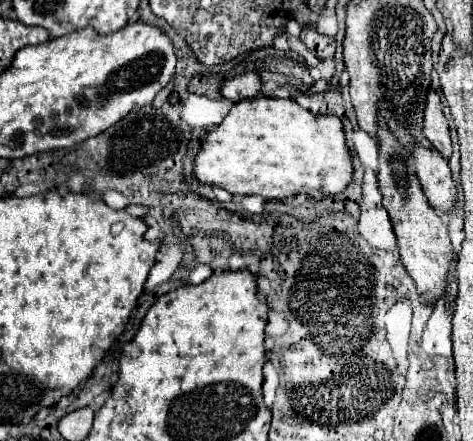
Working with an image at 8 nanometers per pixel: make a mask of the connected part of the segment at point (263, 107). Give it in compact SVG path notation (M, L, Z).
M258 96L234 104L224 122L206 136L196 156L194 170L200 184L218 186L240 196L258 194L266 200L286 200L288 196L308 194L310 198L324 200L346 190L346 184L350 184L354 174L354 164L350 148L346 146L344 124L338 116L312 114L294 100Z

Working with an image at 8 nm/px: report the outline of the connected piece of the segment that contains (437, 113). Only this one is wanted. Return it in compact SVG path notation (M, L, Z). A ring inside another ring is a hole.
M434 90L428 91L426 102L426 116L424 116L424 136L432 142L432 146L450 160L452 156L452 142L450 142L450 126L444 116L444 106L440 96Z

